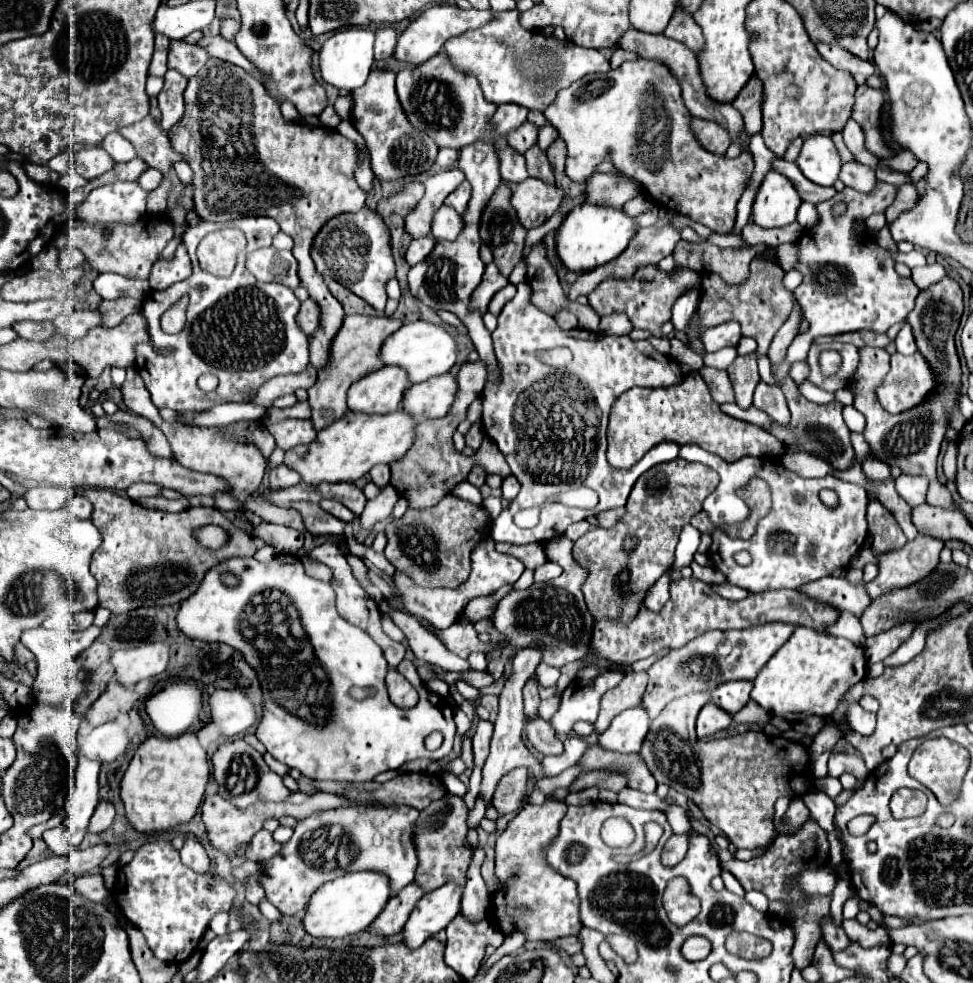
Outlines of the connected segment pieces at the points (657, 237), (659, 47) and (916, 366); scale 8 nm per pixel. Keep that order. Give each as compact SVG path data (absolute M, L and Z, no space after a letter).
M673 226L641 228L641 230L637 232L637 238L633 238L633 242L629 242L629 246L627 246L613 262L607 262L605 266L597 266L595 270L589 270L589 272L581 274L581 276L573 282L573 286L571 286L569 294L567 294L567 300L569 300L569 302L575 302L577 296L589 294L589 292L591 292L601 280L605 280L605 278L611 278L611 276L615 276L615 278L631 278L631 276L635 274L635 268L637 268L637 266L641 266L641 264L657 264L659 260L663 260L665 256L669 256L669 254L675 250L675 246L677 246L679 240L681 240L681 234L679 234L679 230L673 228Z
M629 30L625 32L625 38L621 38L621 42L617 42L619 48L627 48L627 50L637 50L639 56L643 58L657 58L661 62L665 62L673 74L677 76L677 80L681 82L681 90L683 90L683 98L685 98L685 106L689 108L691 116L695 118L705 118L705 120L713 120L713 122L719 122L721 126L725 126L731 134L731 140L737 140L739 136L745 140L743 132L739 130L741 128L741 114L737 114L737 110L729 104L729 102L717 102L713 100L707 90L705 90L705 84L701 80L701 70L699 70L699 62L697 62L697 56L685 48L681 42L677 40L671 40L663 34L647 34L647 32L639 32L639 30Z
M917 352L913 356L893 354L891 370L883 378L875 394L879 404L887 412L899 414L917 406L917 402L923 402L933 388L935 388L933 374L925 358L921 358L921 354Z

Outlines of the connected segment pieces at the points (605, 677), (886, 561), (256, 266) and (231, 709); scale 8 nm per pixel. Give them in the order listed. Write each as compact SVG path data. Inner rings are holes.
M607 670L601 672L591 682L575 682L569 686L561 696L561 708L553 716L551 726L559 736L569 736L573 732L575 722L589 722L595 724L599 714L599 700L601 696L615 688L623 680L621 670Z
M917 534L915 540L907 542L901 548L891 548L887 552L875 552L879 574L877 574L875 580L871 580L871 582L867 582L865 585L865 588L869 590L871 600L879 598L881 594L885 594L885 590L909 586L909 582L917 582L917 580L925 578L925 574L929 574L937 566L941 550L943 550L943 540L927 536L927 534Z
M261 248L247 256L247 270L261 282L279 282L295 290L301 286L297 274L297 260L291 252L277 252L273 248Z
M215 690L209 696L209 704L211 718L217 726L221 726L225 736L243 734L257 722L253 702L239 690Z

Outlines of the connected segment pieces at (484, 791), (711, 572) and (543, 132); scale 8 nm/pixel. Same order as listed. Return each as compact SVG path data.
M521 650L515 658L513 658L513 672L511 676L507 678L505 686L503 686L503 692L499 696L499 714L497 714L497 720L495 720L495 732L493 732L493 740L491 740L491 754L483 766L483 782L481 782L481 792L477 794L479 798L485 800L485 806L491 808L491 800L493 800L493 792L499 784L499 780L511 772L513 768L519 768L519 766L525 766L533 772L533 776L537 780L543 778L543 766L541 762L527 750L527 746L523 744L521 740L521 734L523 734L523 720L525 720L525 714L523 714L523 686L525 682L533 676L537 664L541 660L541 652L539 650Z
M691 562L691 570L693 570L695 578L699 578L699 580L703 580L708 584L720 584L726 581L726 577L719 570L712 567L699 566L697 562Z
M545 124L545 126L539 130L539 140L537 140L537 144L539 144L541 148L545 148L545 150L547 150L547 148L549 148L549 144L557 140L557 136L559 136L557 128L553 128L551 124Z

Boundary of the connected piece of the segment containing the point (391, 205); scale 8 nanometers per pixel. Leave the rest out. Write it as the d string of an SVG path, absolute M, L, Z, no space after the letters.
M411 182L399 194L379 200L376 211L382 218L387 218L391 212L407 216L407 214L411 214L415 210L415 206L423 198L424 192L425 188L421 182Z

